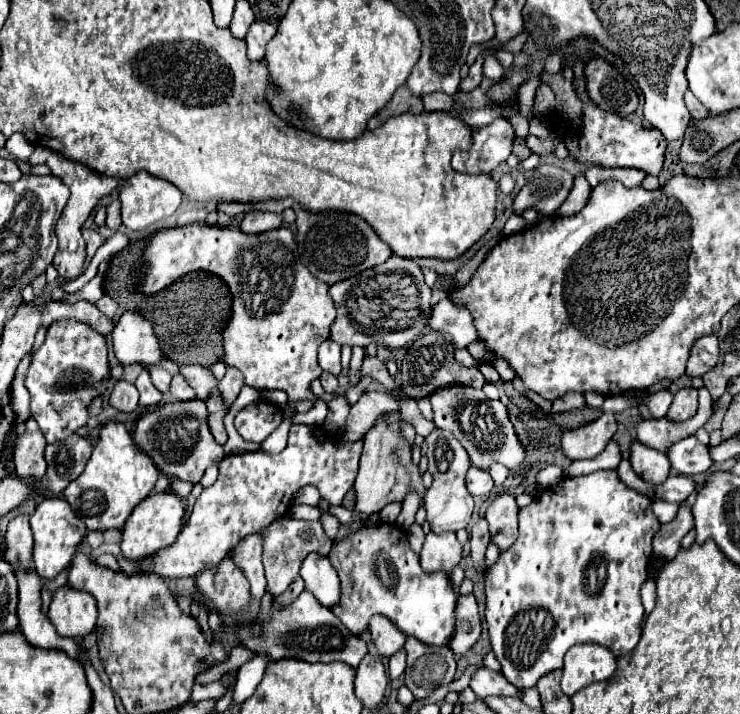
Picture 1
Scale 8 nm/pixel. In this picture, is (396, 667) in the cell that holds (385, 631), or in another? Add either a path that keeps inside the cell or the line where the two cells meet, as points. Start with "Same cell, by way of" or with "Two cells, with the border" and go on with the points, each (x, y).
Two cells, with the border (389, 659), (390, 657), (392, 657), (392, 655), (395, 655), (398, 651), (401, 651), (404, 648)

